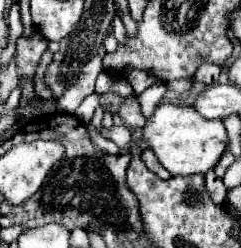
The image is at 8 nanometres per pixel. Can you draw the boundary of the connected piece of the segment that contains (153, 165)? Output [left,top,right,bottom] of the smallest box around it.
[141,149,171,175]

